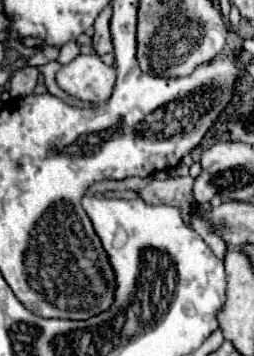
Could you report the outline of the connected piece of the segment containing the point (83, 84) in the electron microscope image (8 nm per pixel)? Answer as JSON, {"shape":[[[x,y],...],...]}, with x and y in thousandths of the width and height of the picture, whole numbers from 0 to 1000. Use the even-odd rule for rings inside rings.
{"shape":[[[311,152],[224,202],[224,236],[280,270],[398,292],[413,287],[453,236],[453,185],[421,185],[366,152]]]}

